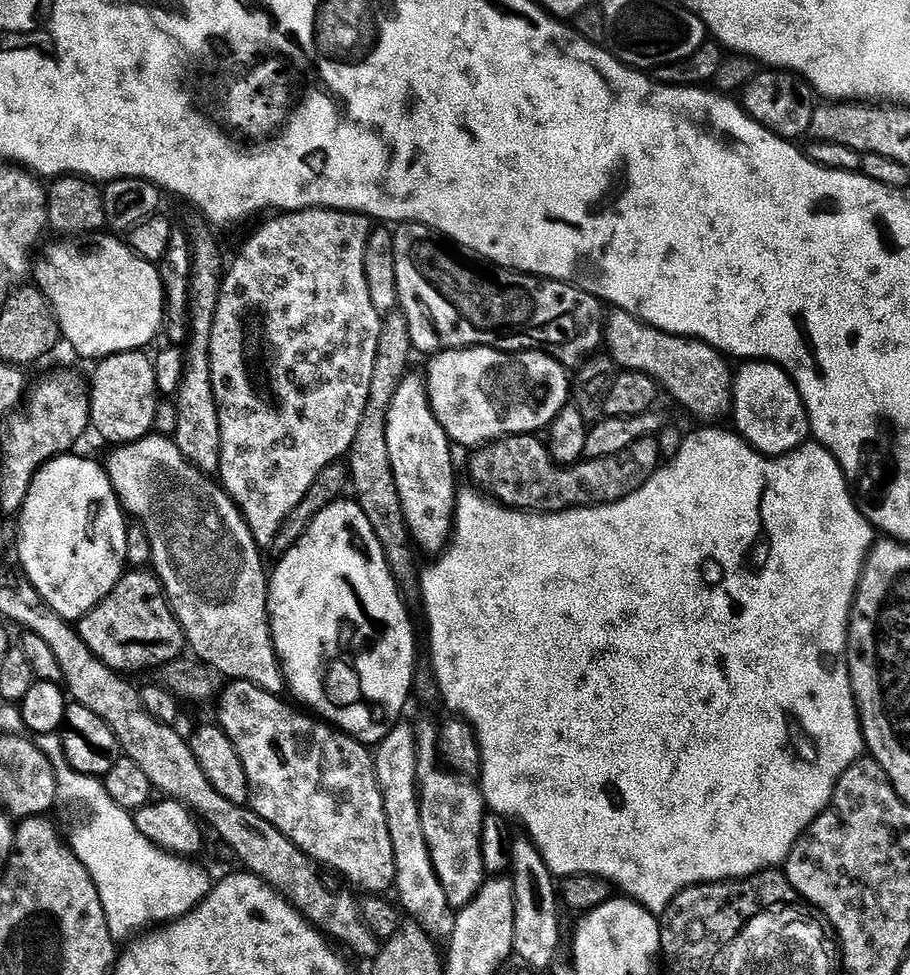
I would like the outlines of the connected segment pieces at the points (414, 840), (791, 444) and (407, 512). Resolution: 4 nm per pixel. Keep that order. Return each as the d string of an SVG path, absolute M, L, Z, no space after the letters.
M397 725L395 733L387 737L385 742L379 745L375 751L376 777L379 778L379 786L382 790L384 805L388 814L388 825L392 830L392 837L396 846L396 882L395 895L400 895L398 904L405 913L412 915L411 919L420 927L428 931L429 936L439 937L439 928L448 928L450 920L454 916L454 910L448 904L446 890L436 873L436 867L432 864L432 856L428 853L428 843L424 837L424 827L420 821L419 791L419 745L413 725Z
M768 361L744 362L739 367L734 378L735 431L769 458L789 456L803 447L811 437L812 424L804 397L791 376Z
M409 374L404 377L388 408L386 432L387 445L390 446L390 462L394 470L394 482L398 486L400 505L404 507L404 517L408 520L413 541L428 552L443 553L451 541L456 519L458 487L456 488L456 468L452 465L454 445L434 414L428 397L428 385L423 375Z

